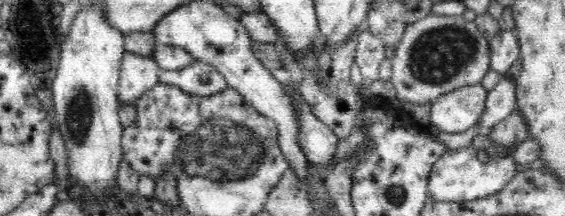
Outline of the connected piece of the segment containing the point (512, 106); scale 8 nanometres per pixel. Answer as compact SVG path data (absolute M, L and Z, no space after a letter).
M502 77L496 87L488 90L485 111L477 123L477 130L482 135L488 135L499 121L507 118L518 107L515 82Z

